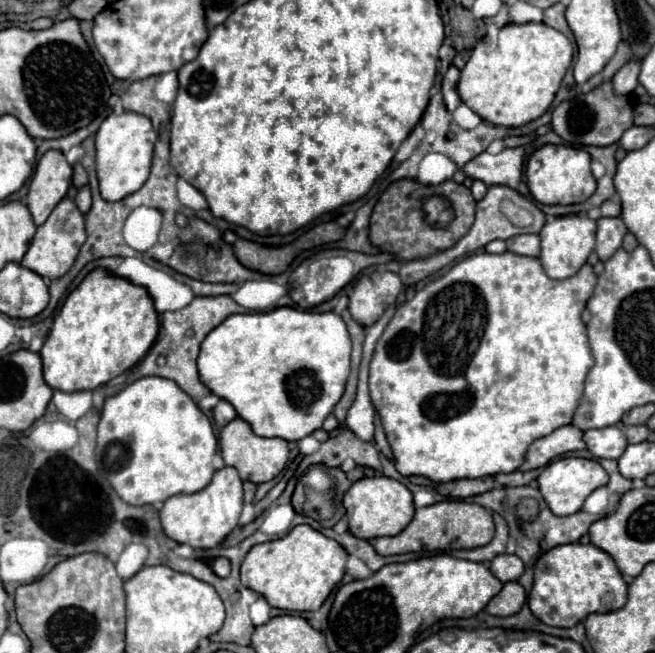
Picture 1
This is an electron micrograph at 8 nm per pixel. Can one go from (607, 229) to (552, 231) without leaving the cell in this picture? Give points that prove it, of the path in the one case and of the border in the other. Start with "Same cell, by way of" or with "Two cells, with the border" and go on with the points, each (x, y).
Two cells, with the border (594, 251), (597, 233), (596, 217)

